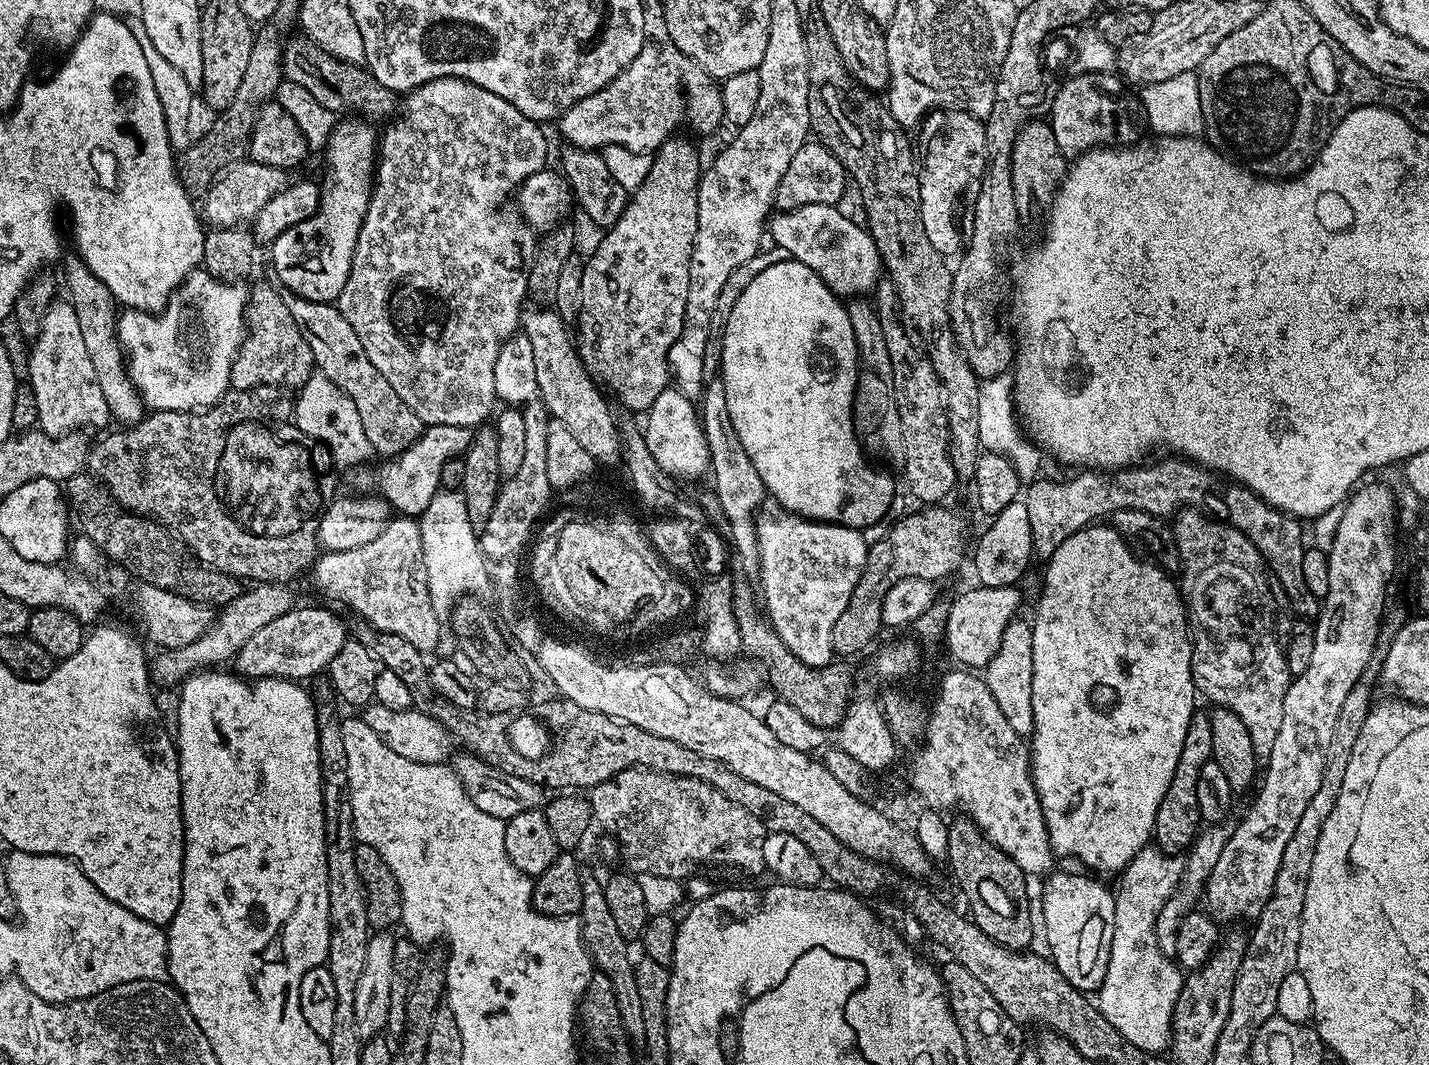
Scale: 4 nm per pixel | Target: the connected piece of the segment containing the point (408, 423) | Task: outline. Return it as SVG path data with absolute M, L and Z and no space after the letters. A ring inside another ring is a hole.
M326 302L323 308L316 308L316 312L312 312L312 320L308 320L308 316L300 316L296 308L291 308L290 314L294 314L298 326L304 329L315 367L336 381L348 393L354 406L358 406L358 418L362 418L362 430L366 430L366 438L373 453L380 455L381 452L384 456L392 456L388 458L396 458L407 451L422 431L418 414L414 414L414 410L410 410L410 406L406 406L406 402L394 394L394 386L390 386L374 362L370 362L362 342L358 342L358 334L354 334L350 322L346 322L339 307Z

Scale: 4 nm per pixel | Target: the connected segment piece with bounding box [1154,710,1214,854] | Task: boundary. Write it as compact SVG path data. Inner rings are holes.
M1197 710L1192 713L1190 726L1186 726L1186 742L1182 742L1182 754L1178 758L1178 766L1174 770L1174 778L1166 790L1162 806L1156 815L1155 843L1160 851L1167 854L1184 854L1192 847L1197 832L1202 827L1200 806L1198 804L1198 782L1200 767L1212 759L1214 734L1210 734L1209 713Z

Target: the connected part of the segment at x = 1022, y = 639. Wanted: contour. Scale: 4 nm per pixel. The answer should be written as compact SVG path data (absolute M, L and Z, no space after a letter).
M1013 618L1002 630L1001 641L997 652L990 658L983 669L984 684L994 694L994 702L998 702L998 710L1006 714L1006 722L1014 726L1021 738L1032 735L1032 675L1034 674L1034 646L1032 645L1032 626L1026 619Z

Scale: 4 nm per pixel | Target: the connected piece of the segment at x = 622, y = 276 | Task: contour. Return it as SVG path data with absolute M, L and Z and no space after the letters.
M669 138L663 141L655 149L652 162L652 172L640 188L631 193L632 201L624 208L624 213L616 220L616 225L605 234L600 240L600 245L592 252L592 257L584 260L584 273L581 282L580 311L574 319L576 332L574 344L578 349L580 360L584 364L585 370L601 389L612 391L611 399L621 404L624 408L629 408L632 412L647 413L654 406L655 400L662 394L670 384L670 369L668 366L668 355L670 346L682 334L684 329L684 315L686 314L686 290L690 290L690 258L694 250L694 238L698 230L698 206L696 205L697 184L702 178L700 166L700 154L695 143L686 144L684 141Z

